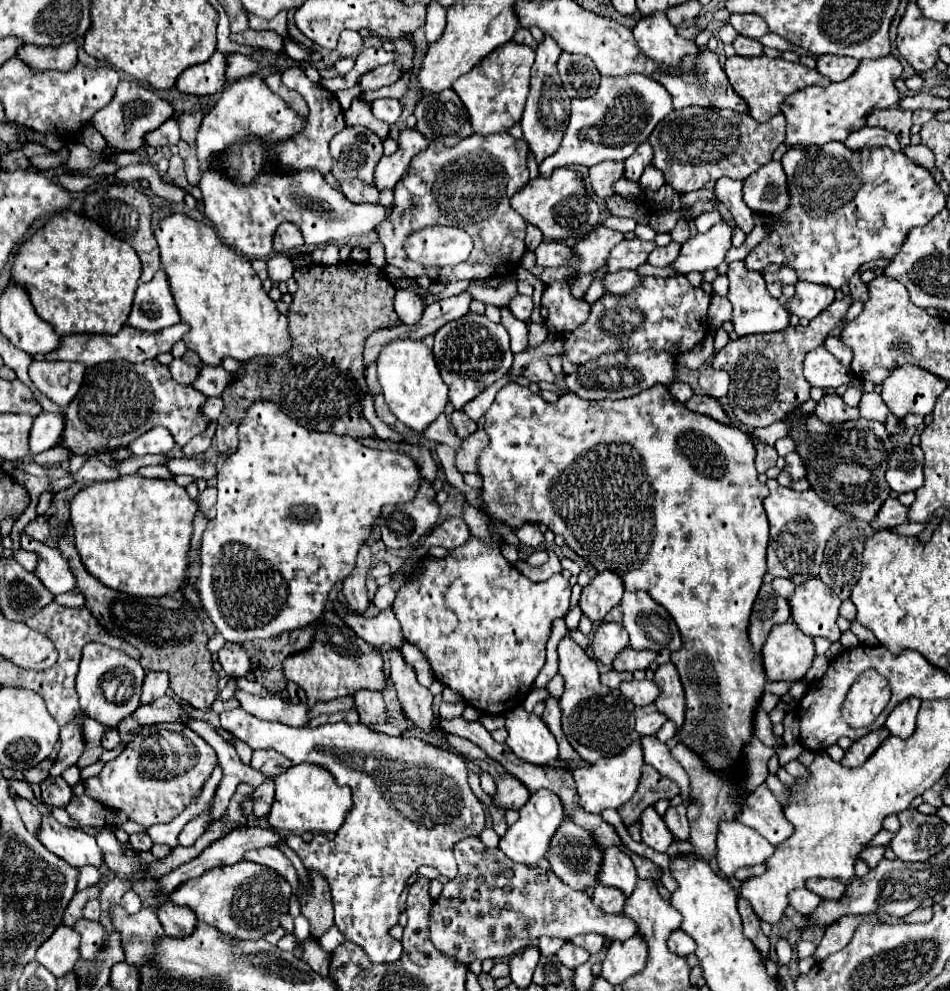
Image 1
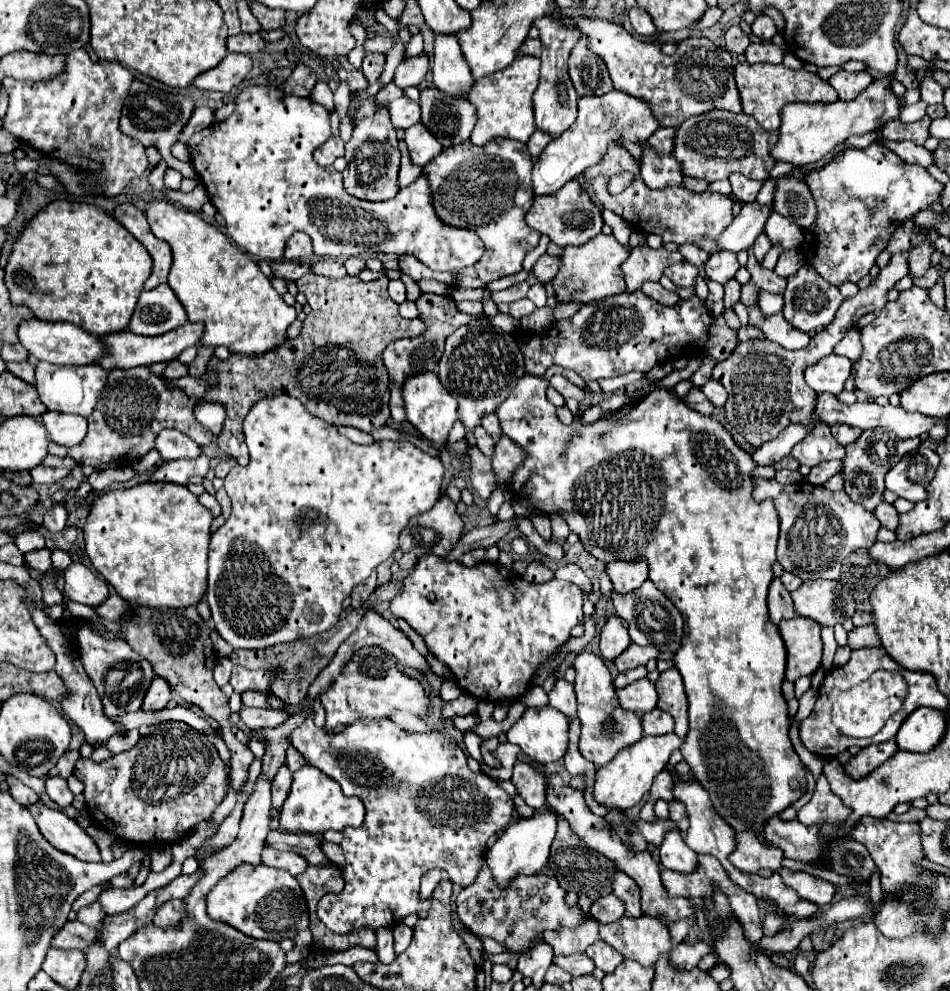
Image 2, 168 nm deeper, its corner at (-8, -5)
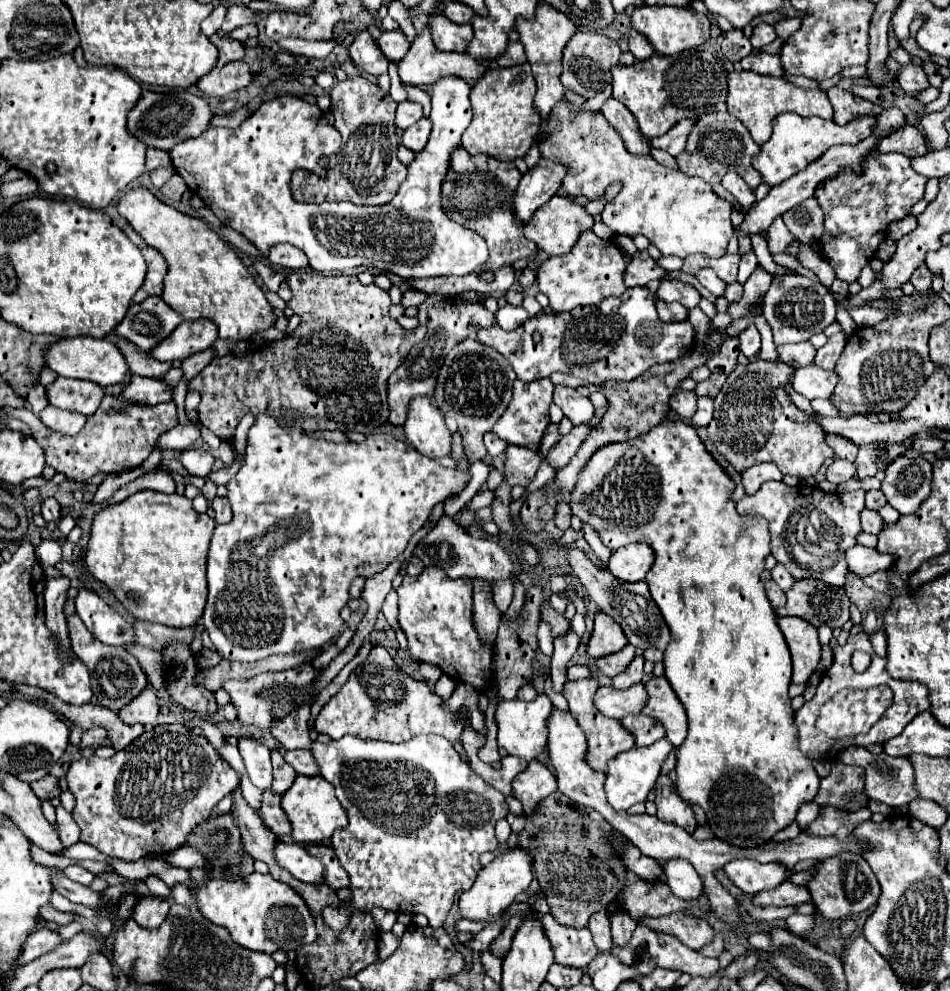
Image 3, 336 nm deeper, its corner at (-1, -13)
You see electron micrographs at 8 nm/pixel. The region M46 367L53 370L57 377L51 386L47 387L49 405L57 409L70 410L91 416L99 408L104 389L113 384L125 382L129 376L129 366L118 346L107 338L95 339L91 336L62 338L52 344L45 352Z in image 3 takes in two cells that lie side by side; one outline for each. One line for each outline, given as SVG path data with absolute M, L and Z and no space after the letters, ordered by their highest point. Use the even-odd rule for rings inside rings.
M91 336L62 338L45 352L45 360L46 367L53 370L57 376L91 381L102 386L103 389L125 382L131 372L121 350L105 337L101 339Z
M57 376L47 387L49 405L91 416L99 408L106 393L102 386L91 381Z

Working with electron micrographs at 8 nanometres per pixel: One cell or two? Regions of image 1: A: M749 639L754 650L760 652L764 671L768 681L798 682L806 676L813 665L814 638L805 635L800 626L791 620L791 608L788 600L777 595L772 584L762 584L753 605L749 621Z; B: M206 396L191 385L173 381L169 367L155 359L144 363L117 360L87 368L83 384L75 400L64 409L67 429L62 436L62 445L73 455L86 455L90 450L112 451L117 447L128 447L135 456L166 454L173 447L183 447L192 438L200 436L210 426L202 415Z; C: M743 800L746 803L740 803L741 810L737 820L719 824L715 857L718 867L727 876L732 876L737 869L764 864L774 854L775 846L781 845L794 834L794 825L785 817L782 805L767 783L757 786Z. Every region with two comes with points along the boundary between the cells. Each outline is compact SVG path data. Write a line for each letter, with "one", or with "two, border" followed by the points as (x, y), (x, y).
A: two, border (790, 620), (779, 622), (769, 631), (760, 651)
B: two, border (176, 444), (169, 431), (165, 427), (157, 425), (140, 434), (129, 447)
C: two, border (736, 820), (752, 826), (774, 846)

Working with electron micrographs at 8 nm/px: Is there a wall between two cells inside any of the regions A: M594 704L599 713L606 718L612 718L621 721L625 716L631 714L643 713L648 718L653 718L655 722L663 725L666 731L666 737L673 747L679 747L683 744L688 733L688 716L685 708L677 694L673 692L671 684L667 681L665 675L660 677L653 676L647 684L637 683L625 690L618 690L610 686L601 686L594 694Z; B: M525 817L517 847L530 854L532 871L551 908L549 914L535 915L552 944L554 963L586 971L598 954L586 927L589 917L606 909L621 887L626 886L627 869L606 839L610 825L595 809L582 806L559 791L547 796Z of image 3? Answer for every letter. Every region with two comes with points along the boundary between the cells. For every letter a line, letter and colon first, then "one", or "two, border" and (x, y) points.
A: two, border (645, 686), (646, 701), (640, 709), (641, 712)
B: two, border (550, 913), (563, 925), (585, 927)

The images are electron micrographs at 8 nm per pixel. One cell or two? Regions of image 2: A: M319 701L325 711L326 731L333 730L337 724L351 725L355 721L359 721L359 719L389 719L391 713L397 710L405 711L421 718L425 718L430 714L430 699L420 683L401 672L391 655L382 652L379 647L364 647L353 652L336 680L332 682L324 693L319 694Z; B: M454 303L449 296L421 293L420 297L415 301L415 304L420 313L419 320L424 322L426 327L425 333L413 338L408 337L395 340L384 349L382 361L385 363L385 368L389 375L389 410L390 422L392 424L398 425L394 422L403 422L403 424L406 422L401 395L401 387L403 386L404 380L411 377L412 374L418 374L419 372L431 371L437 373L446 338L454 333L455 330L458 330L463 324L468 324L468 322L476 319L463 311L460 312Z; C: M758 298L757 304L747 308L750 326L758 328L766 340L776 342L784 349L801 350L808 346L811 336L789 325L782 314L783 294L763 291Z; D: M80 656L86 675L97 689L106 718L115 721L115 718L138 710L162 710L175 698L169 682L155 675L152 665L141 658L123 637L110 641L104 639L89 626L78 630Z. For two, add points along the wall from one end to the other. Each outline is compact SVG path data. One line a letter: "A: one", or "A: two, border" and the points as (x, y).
A: one
B: one
C: two, border (757, 303), (759, 309), (766, 315), (781, 312)
D: two, border (155, 675), (145, 691), (141, 703), (142, 708)

